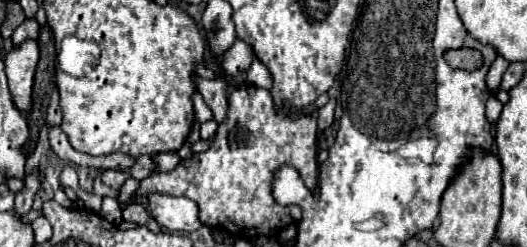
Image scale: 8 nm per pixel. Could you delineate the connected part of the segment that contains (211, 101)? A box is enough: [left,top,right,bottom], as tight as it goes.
[195,76,229,122]

